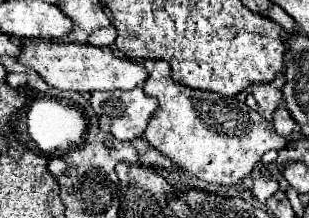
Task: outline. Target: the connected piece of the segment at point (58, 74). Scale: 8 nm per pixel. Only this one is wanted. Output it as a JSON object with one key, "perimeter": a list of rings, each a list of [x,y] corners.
{"perimeter":[[[26,43],[18,61],[32,67],[44,77],[44,81],[58,89],[72,91],[110,91],[110,89],[134,89],[146,81],[148,69],[142,63],[130,61],[126,57],[116,57],[110,47],[94,47],[88,43]]]}

